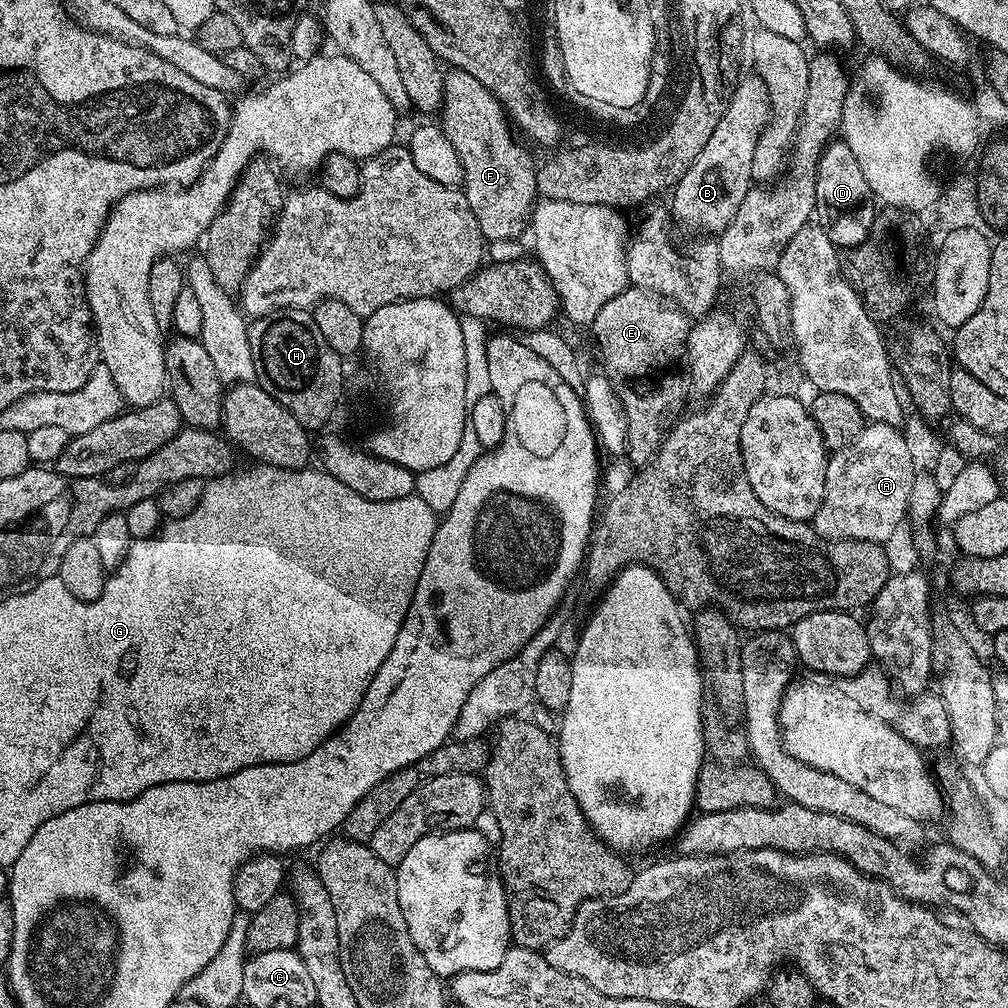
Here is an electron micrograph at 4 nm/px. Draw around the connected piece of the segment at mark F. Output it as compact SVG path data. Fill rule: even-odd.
M452 68L444 78L444 103L438 113L438 123L454 150L458 150L464 170L462 191L470 210L474 210L474 218L478 218L485 241L512 240L523 232L525 235L538 200L538 168L532 165L531 154L516 141L517 133L504 105L474 74Z

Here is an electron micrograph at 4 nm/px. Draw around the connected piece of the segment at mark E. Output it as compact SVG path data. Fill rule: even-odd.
M629 286L619 292L602 310L598 310L598 318L590 326L590 332L596 339L596 348L600 351L600 364L602 375L614 386L618 398L622 402L622 410L626 414L626 426L628 427L628 451L627 459L632 459L640 466L648 466L655 461L660 444L663 442L670 425L677 419L680 407L684 404L684 398L690 394L690 384L687 379L676 376L664 376L668 372L668 366L679 357L683 357L688 347L688 335L693 326L693 321L681 308L665 300L664 297L648 292L644 288Z

